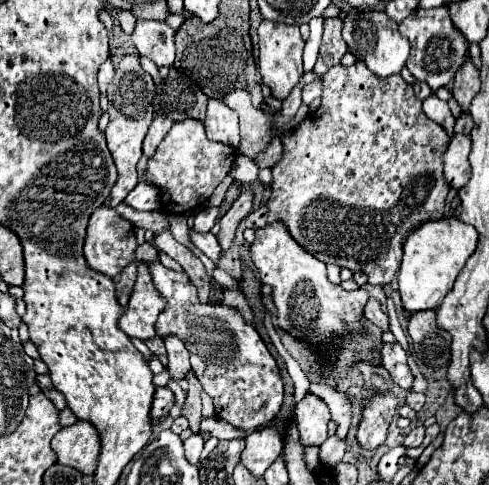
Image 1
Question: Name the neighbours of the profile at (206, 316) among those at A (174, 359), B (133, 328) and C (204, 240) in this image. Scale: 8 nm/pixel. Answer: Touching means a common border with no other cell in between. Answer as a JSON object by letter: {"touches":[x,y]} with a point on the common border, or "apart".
{"A":{"touches":[185,348]},"B":{"touches":[159,294]},"C":"apart"}

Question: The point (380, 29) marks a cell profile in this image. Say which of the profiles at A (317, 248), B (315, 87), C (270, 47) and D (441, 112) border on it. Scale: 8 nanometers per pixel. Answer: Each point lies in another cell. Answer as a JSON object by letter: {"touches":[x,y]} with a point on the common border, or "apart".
{"A":{"touches":[373,72]},"B":"apart","C":"apart","D":"apart"}

